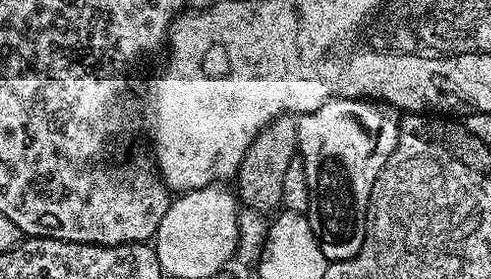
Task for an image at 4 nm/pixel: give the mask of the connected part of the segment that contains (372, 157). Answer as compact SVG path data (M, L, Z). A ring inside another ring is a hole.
M331 99L318 109L296 119L298 129L298 151L309 185L310 205L307 209L308 220L316 231L322 253L329 259L349 259L362 249L362 241L368 236L368 202L374 189L378 173L390 161L390 153L398 145L398 133L402 115L395 107L383 101L367 99Z

